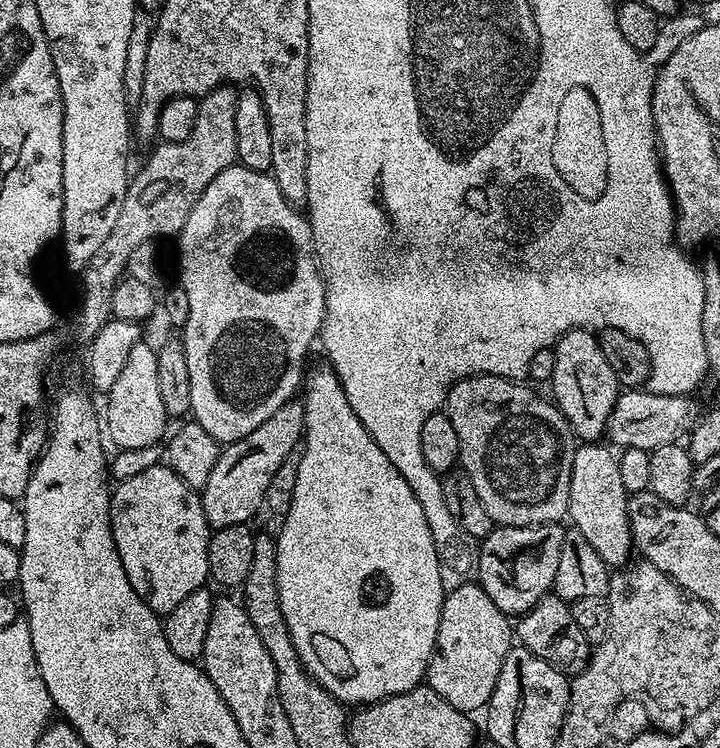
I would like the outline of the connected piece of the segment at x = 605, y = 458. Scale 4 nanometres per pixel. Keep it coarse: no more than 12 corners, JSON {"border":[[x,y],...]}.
{"border":[[600,442],[572,459],[571,527],[609,569],[633,555],[629,493]]}

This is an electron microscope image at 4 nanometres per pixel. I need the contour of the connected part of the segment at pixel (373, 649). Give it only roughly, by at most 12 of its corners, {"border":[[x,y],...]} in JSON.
{"border":[[331,364],[275,533],[341,704],[421,687],[445,591],[414,490]]}

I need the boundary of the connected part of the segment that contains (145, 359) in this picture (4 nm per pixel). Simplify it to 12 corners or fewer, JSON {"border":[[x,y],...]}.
{"border":[[153,345],[130,350],[106,393],[117,449],[160,444],[170,424]]}

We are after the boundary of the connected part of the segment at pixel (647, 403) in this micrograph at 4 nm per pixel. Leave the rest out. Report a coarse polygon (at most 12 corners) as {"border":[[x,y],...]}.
{"border":[[621,391],[607,439],[649,454],[687,437],[691,395]]}

